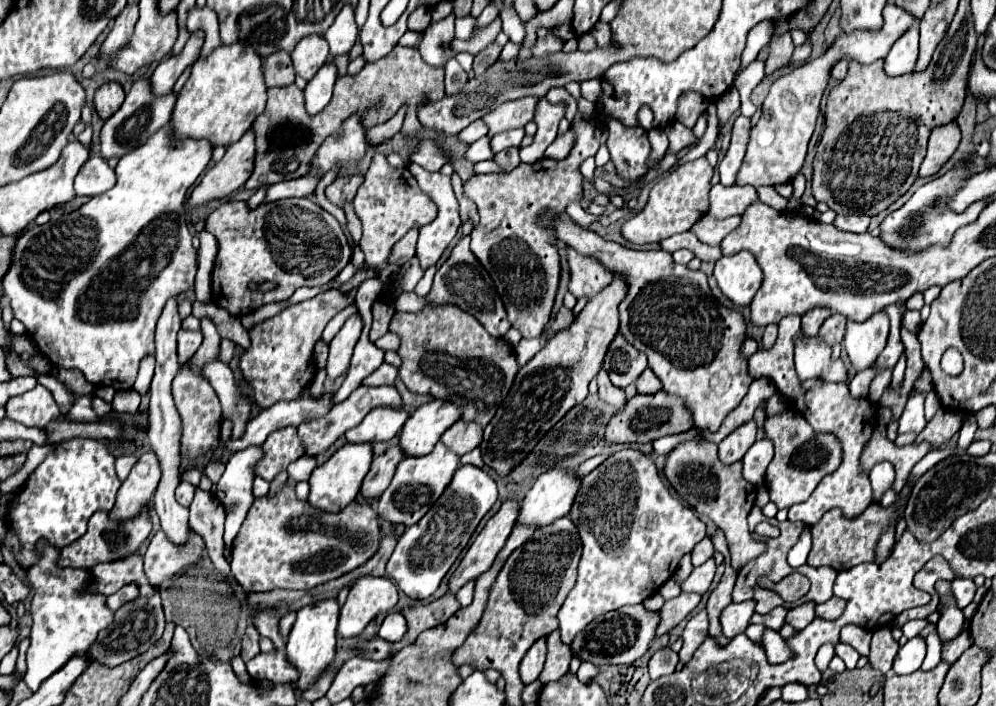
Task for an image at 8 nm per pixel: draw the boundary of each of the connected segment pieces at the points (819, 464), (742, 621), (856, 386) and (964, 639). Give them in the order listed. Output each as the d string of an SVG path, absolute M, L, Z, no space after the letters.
M789 409L779 415L771 415L763 423L765 439L773 441L775 457L767 467L765 483L769 489L769 499L777 505L777 509L789 509L791 505L803 503L815 491L819 481L841 465L841 443L833 433L819 433L797 411Z
M731 603L731 605L727 605L719 617L719 623L723 627L723 635L731 639L731 637L743 633L749 625L753 611L755 611L755 603Z
M869 369L869 371L857 371L857 375L853 377L853 381L849 383L849 389L853 393L853 397L865 397L867 391L869 391L869 383L875 375L875 369Z
M963 631L955 639L942 643L942 660L952 665L972 644L969 632Z

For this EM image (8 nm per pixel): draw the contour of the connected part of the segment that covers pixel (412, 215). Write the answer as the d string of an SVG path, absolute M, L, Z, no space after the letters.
M375 153L369 171L365 173L365 181L359 187L355 199L355 213L361 219L363 225L363 237L361 237L361 251L365 253L365 263L371 267L383 267L387 263L387 257L391 253L391 247L413 227L421 229L429 221L437 217L437 207L425 195L413 175L407 167L389 167L385 155Z

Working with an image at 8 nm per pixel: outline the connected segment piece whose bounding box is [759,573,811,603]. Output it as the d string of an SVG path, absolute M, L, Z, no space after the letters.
M791 573L783 581L779 581L777 585L762 577L759 579L759 585L777 591L783 597L783 601L787 601L787 603L799 601L801 597L805 597L809 587L811 587L809 579L805 575L801 575L801 573Z

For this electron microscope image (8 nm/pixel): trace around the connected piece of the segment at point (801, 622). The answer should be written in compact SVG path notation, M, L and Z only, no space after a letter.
M807 603L807 605L801 605L801 607L795 607L787 613L787 623L795 629L805 629L815 617L815 604Z

